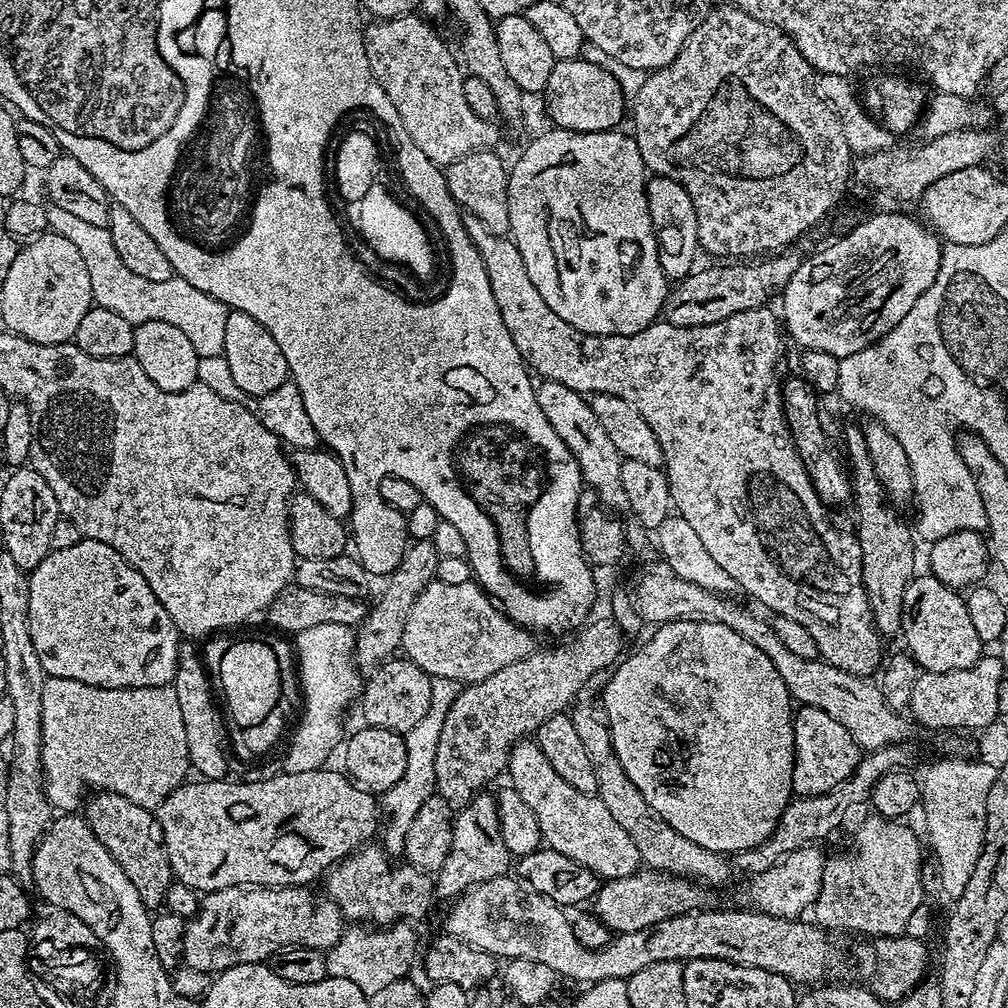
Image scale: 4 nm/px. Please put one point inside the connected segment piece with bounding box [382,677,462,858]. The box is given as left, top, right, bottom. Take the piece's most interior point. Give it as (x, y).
(402, 802)

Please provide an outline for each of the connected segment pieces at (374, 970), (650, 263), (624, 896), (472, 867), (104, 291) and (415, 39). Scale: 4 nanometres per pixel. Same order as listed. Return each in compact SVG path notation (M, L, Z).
M397 922L391 926L380 926L371 928L358 924L351 925L345 929L342 938L334 947L327 949L327 972L329 976L349 979L354 986L362 990L368 996L383 990L391 983L405 979L410 973L409 970L416 958L418 958L418 948L416 952L416 932L411 923Z
M549 127L549 132L544 132L541 136L536 136L524 148L524 153L516 160L516 165L511 165L508 173L508 205L510 206L510 226L508 231L510 238L518 246L518 254L522 254L522 263L526 265L526 271L530 273L530 282L534 282L534 286L538 289L538 294L542 294L542 298L546 298L546 306L550 306L550 310L554 310L554 314L558 314L558 318L562 318L562 322L570 322L570 326L574 326L574 330L582 330L586 334L594 334L595 336L629 336L630 334L638 334L638 330L646 330L646 326L657 323L658 317L663 313L664 304L668 301L668 293L670 291L670 279L663 272L662 262L659 261L660 247L656 242L655 228L651 224L650 206L647 205L646 169L642 162L642 154L638 150L638 142L636 137L624 130L613 130L611 132L575 132L574 130L566 130L565 128Z
M638 870L626 878L606 880L601 883L594 897L594 915L607 926L609 933L637 932L668 920L671 916L680 916L684 912L698 912L713 907L713 889L699 880L689 880L687 876L673 876L670 872L657 870Z
M485 790L476 793L470 803L455 813L450 854L446 854L446 862L442 862L440 871L434 876L434 892L437 897L458 897L475 884L505 875L513 867L512 852L506 850L506 842L502 842L502 826L498 822L496 796L490 792Z
M49 203L47 210L49 229L69 239L78 249L78 254L82 254L82 262L86 262L95 307L114 310L114 314L126 318L126 322L133 326L151 320L170 323L190 338L198 356L224 355L226 318L230 310L218 302L218 298L204 294L198 286L190 286L190 282L175 274L166 282L150 282L150 278L141 278L139 274L134 274L134 270L129 270L122 258L118 258L118 250L114 250L107 228L90 226L90 222L82 222L82 218L54 203Z
M420 14L395 16L389 20L376 20L364 28L364 45L366 58L372 71L372 79L386 90L386 98L394 102L394 110L398 110L398 118L402 118L402 126L406 126L410 138L430 158L430 162L447 166L458 158L471 152L482 152L495 149L500 140L500 132L495 123L486 118L478 118L470 105L466 103L466 94L462 94L465 73L457 53L448 49L448 44L420 17Z

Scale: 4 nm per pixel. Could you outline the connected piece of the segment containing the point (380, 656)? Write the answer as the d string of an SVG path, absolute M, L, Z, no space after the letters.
M417 540L409 543L408 549L404 552L404 557L400 560L400 565L392 572L388 573L383 581L384 593L380 596L380 601L371 605L368 616L358 625L356 632L356 663L368 670L375 669L393 655L392 652L402 645L402 634L404 633L404 623L410 614L410 606L414 606L416 596L422 594L422 590L427 584L436 579L438 562L440 557L436 554L436 547L431 540Z

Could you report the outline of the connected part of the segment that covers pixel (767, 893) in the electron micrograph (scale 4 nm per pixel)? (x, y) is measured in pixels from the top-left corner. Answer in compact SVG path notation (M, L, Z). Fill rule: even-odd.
M816 846L799 848L791 852L789 856L783 856L777 864L770 866L765 872L755 873L749 879L752 881L744 888L745 902L743 903L749 909L765 912L778 918L795 920L803 917L816 903L818 890L822 886L826 856L818 849L819 847Z

